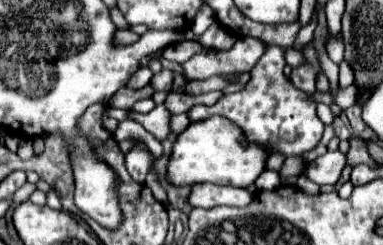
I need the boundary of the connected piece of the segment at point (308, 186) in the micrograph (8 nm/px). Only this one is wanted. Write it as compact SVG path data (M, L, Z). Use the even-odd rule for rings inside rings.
M302 170L302 172L300 172L300 176L298 176L296 188L304 190L306 194L318 194L318 192L320 192L320 186L318 186L318 184L314 184L312 180L306 180L306 176L304 176L304 170Z

